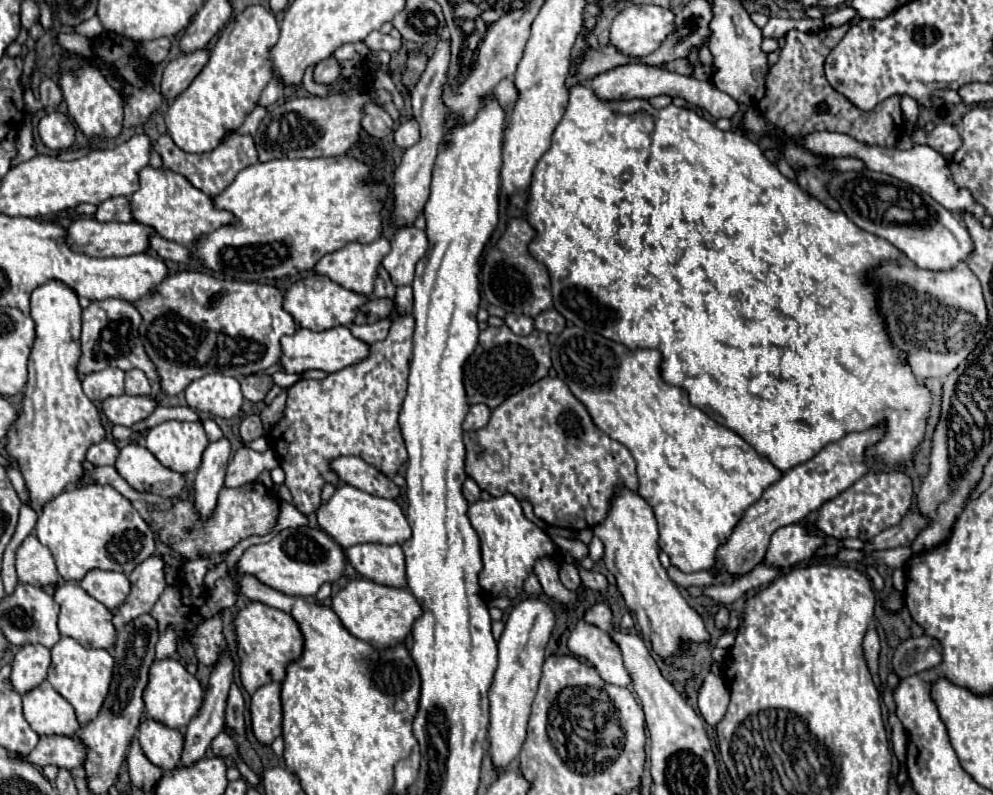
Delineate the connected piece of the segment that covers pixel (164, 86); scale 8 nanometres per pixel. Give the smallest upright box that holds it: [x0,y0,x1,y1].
[161,49,207,103]

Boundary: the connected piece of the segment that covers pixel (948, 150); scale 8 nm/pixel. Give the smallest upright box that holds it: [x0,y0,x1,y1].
[913,125,961,159]

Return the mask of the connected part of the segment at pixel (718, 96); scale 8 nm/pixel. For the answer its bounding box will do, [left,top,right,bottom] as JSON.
[591,63,739,119]

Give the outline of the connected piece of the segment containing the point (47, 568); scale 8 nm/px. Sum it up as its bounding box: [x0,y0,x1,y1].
[15,535,59,587]

